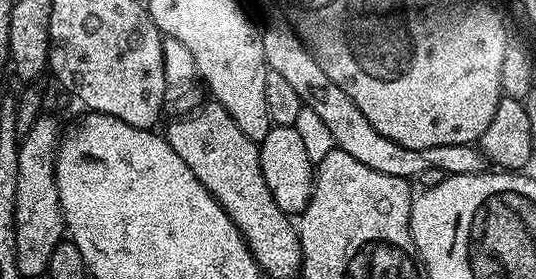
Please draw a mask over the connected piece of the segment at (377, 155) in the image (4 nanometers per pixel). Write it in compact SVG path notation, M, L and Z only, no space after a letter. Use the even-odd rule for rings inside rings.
M274 20L268 21L263 28L260 28L262 53L266 59L266 67L296 92L296 98L300 98L305 111L317 114L324 122L324 126L328 126L328 134L332 134L337 151L352 154L352 158L356 158L356 162L364 162L368 170L376 170L380 174L388 174L392 178L404 178L408 181L413 181L424 170L431 169L442 170L447 177L483 171L484 157L474 144L434 146L421 152L405 148L384 138L372 127L368 118L360 114L352 98L348 98L344 90L340 90L340 86L331 84L317 62L296 39L293 31L283 28Z

